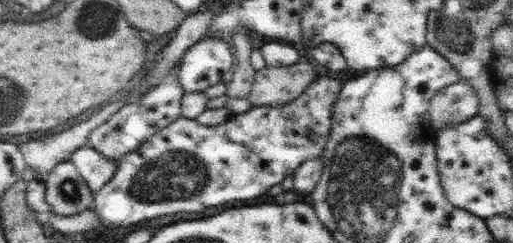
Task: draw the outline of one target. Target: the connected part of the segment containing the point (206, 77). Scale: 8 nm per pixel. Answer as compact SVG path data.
M204 37L182 56L178 83L185 93L204 92L223 82L223 75L234 63L234 50L221 39Z

